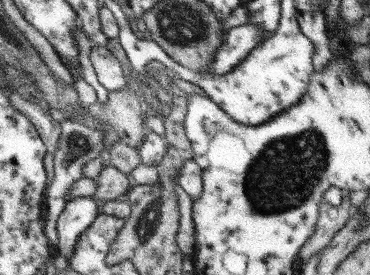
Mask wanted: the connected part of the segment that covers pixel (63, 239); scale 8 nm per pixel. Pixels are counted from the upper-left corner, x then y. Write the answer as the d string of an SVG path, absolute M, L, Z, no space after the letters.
M93 197L70 198L57 224L58 252L66 259L73 259L78 240L101 214L101 202Z

